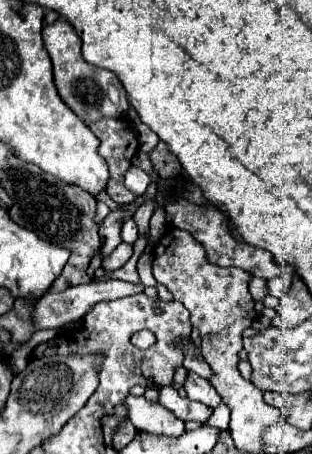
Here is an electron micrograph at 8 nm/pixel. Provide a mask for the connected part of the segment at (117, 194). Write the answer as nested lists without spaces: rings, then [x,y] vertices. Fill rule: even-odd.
[[[104,119],[90,125],[92,133],[100,139],[98,153],[108,161],[110,183],[108,195],[116,203],[132,203],[136,195],[124,187],[124,173],[132,165],[132,159],[138,151],[138,139],[134,129],[124,119]]]

